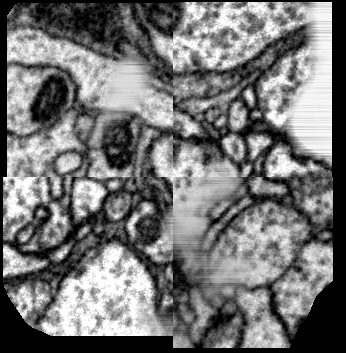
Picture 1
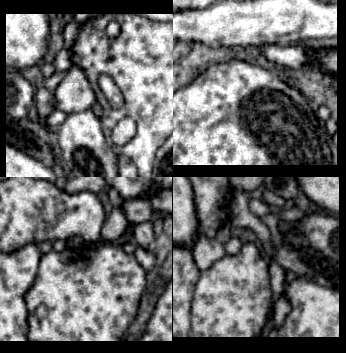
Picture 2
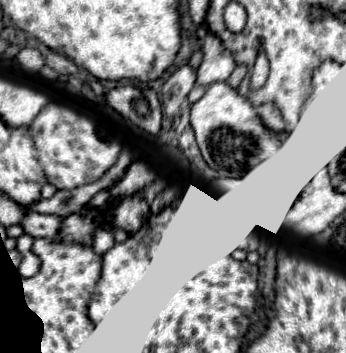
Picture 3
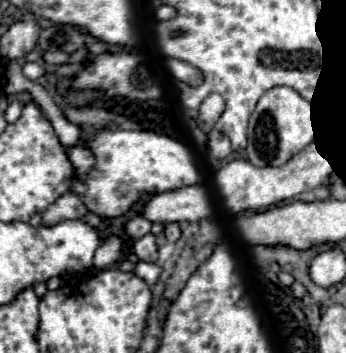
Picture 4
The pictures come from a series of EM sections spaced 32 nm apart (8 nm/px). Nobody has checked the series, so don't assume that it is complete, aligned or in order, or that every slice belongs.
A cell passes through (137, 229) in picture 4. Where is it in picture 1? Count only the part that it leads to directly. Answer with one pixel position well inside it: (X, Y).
(232, 143)

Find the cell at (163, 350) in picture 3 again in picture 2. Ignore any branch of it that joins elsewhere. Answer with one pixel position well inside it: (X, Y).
(92, 294)

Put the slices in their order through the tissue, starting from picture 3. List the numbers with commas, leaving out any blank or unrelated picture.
3, 1, 2, 4

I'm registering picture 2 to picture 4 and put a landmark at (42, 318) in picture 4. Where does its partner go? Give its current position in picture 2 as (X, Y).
(39, 279)

